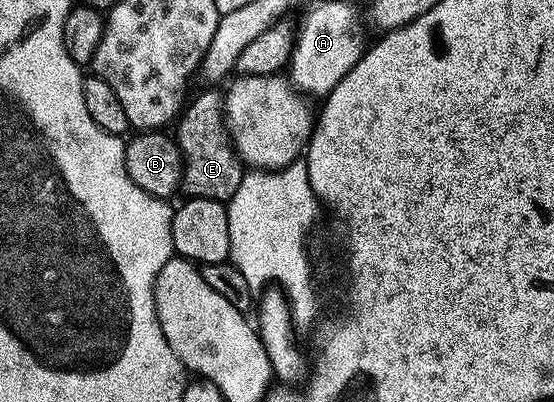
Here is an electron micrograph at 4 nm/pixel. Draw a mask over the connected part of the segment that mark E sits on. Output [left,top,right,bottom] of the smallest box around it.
[173,88,245,204]

